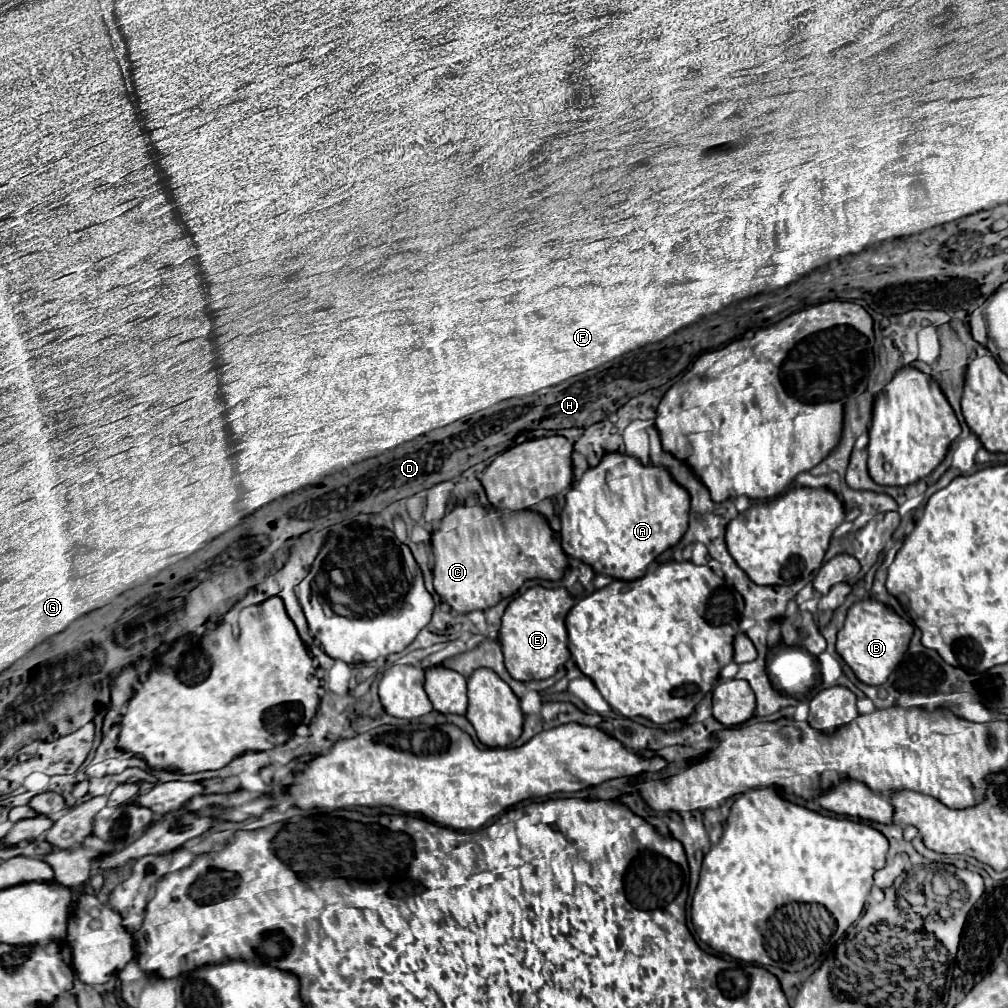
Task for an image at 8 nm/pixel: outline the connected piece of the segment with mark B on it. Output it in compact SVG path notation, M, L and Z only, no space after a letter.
M861 600L849 608L845 626L837 634L837 654L845 660L845 664L863 684L881 686L901 662L909 646L911 634L913 626L901 616L897 616L893 610L875 600Z

